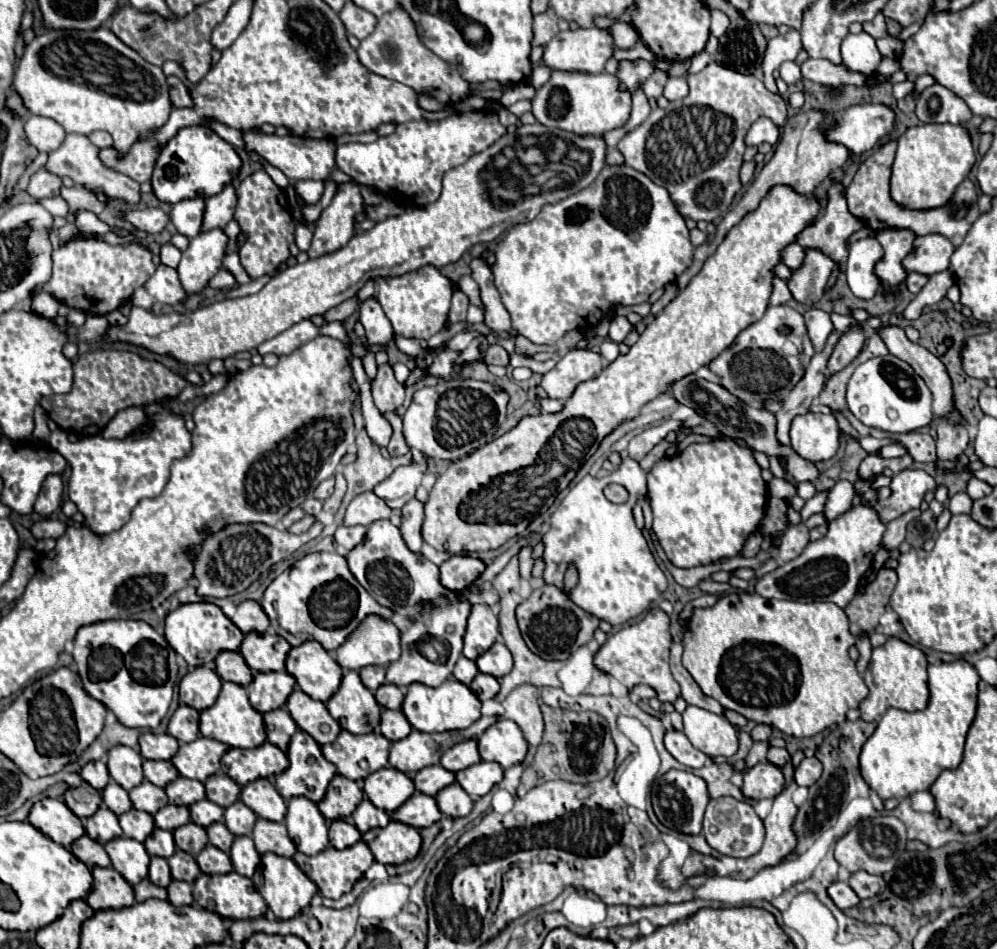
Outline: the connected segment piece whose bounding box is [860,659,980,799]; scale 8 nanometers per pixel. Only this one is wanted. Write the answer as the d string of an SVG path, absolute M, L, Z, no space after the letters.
M956 659L952 663L928 665L928 687L930 687L928 707L914 713L892 709L882 715L874 735L864 743L860 753L862 777L882 799L892 799L892 797L904 799L916 791L926 791L944 769L956 769L960 765L966 733L976 715L978 683L980 683L978 671L964 659Z

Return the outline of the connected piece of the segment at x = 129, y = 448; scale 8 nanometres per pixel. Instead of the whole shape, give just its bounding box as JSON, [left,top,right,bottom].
[50,413,192,537]

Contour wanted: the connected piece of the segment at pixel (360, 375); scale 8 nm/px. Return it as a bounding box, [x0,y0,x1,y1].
[352,357,392,447]

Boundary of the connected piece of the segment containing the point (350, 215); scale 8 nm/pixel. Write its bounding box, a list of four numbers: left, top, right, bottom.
[308,181,364,259]

